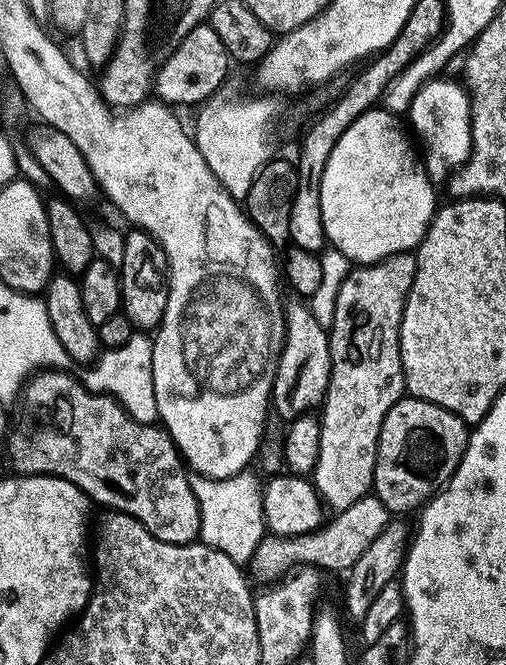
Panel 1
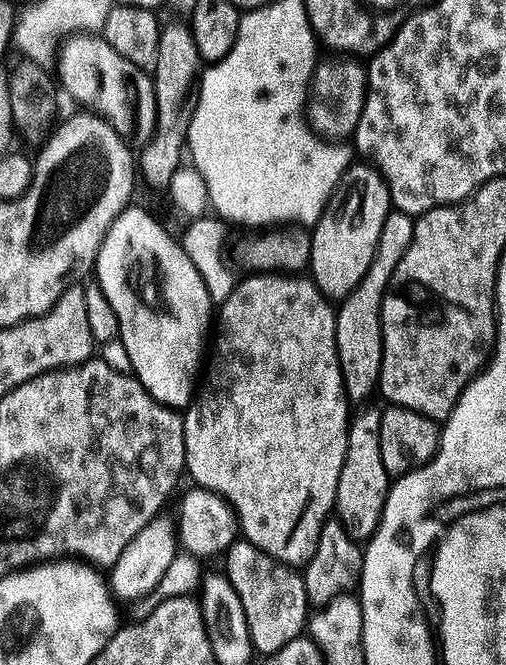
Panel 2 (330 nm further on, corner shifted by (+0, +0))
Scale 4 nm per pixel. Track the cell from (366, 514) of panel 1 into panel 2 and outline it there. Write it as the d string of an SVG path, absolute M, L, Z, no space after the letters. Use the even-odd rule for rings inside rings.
M364 406L360 413L348 422L348 445L346 462L342 462L342 474L338 474L335 519L346 526L346 530L357 542L371 540L380 525L382 510L386 506L390 477L386 466L382 466L382 446L378 446L378 430L382 430L381 409Z

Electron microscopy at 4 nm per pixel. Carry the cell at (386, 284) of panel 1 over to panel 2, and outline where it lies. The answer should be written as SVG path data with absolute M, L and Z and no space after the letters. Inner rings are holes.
M389 212L386 223L382 225L382 235L378 237L378 250L374 250L374 262L370 262L370 270L366 270L362 282L358 282L358 286L354 286L354 290L350 290L350 294L339 301L336 308L336 345L344 393L349 401L368 402L372 395L377 395L382 370L382 298L388 292L388 283L394 270L398 270L398 262L402 262L402 254L406 254L410 247L415 225L415 219L405 212Z

